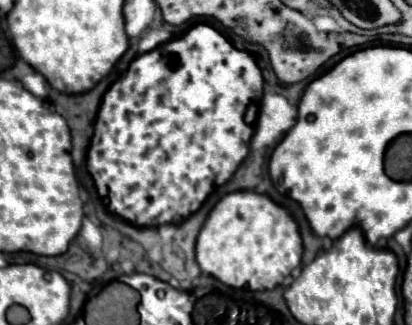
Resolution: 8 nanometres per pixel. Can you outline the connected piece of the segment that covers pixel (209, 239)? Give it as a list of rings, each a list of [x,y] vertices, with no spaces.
[[[254,191],[224,195],[210,211],[196,241],[196,263],[200,271],[234,289],[274,289],[300,265],[300,259],[302,239],[292,215],[266,195]]]

